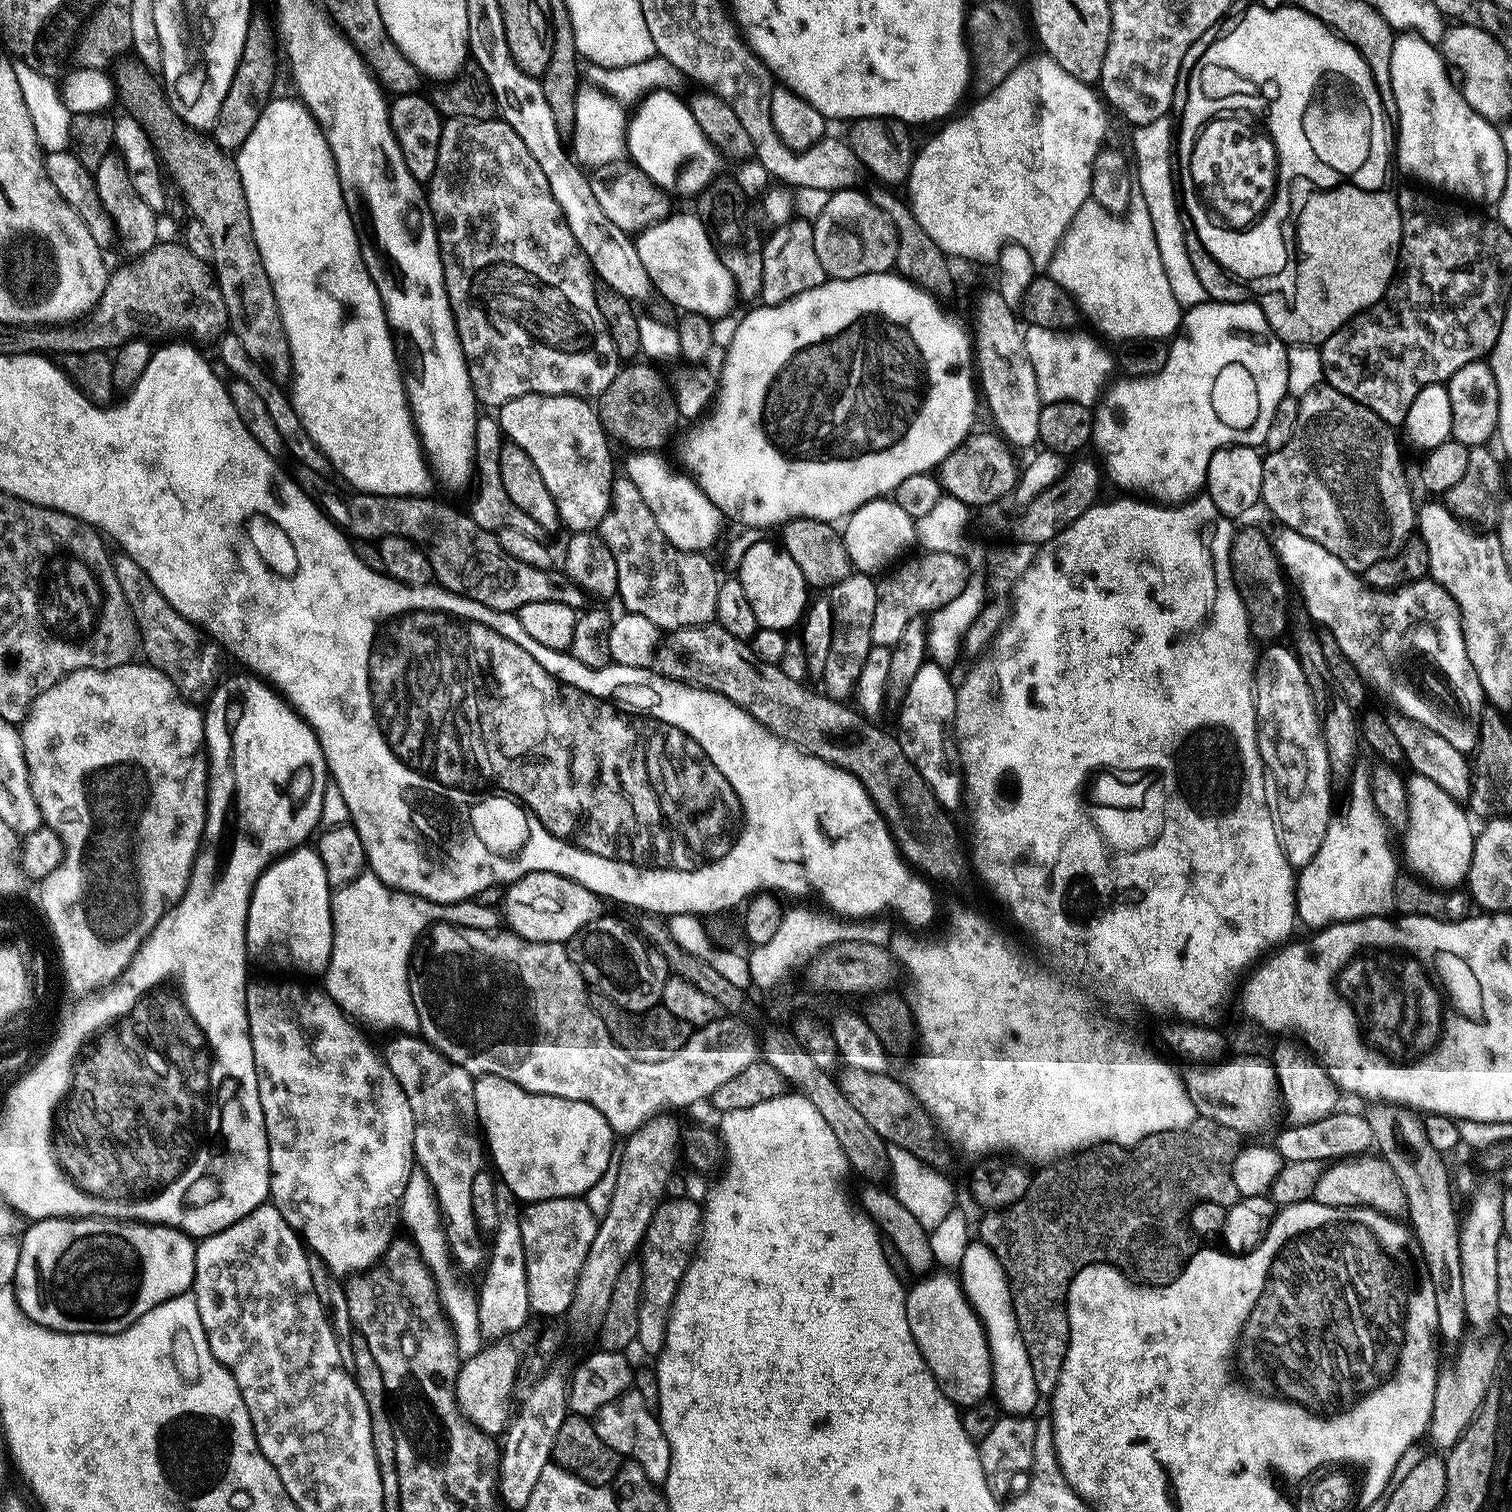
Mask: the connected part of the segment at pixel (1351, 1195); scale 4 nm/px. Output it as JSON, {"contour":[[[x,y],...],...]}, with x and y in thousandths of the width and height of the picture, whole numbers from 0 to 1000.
{"contour":[[[903,763],[896,766],[890,766],[879,769],[874,774],[869,782],[867,793],[874,798],[882,798],[883,799],[897,799],[899,798],[902,800],[909,800],[913,803],[921,803],[929,798],[929,791],[926,780],[919,770],[912,763]]]}

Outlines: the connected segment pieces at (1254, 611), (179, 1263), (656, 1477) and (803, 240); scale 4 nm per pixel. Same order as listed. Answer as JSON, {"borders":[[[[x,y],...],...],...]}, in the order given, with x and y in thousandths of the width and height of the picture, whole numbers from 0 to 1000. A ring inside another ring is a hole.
{"borders":[[[[823,349],[817,353],[813,361],[815,384],[825,407],[825,417],[831,424],[844,425],[852,415],[852,389],[850,379],[847,375],[839,358],[831,349]]],[[[65,804],[55,806],[38,806],[36,807],[25,807],[18,810],[16,817],[13,820],[13,831],[12,832],[12,843],[9,847],[11,860],[24,876],[36,881],[80,881],[83,880],[94,869],[102,866],[107,861],[116,857],[121,857],[128,851],[130,846],[130,823],[128,818],[124,817],[118,812],[112,812],[110,810],[99,810],[89,807],[69,807]]],[[[420,919],[411,921],[407,926],[397,929],[396,934],[394,935],[393,941],[396,946],[396,951],[401,954],[411,964],[415,964],[417,968],[425,970],[431,979],[438,980],[443,972],[443,956],[440,954],[440,948],[438,946],[435,935],[425,927],[425,922]]],[[[525,144],[513,151],[513,153],[504,163],[504,192],[503,198],[506,202],[519,201],[533,192],[538,192],[546,183],[541,167],[538,166],[538,152],[535,146]]]]}

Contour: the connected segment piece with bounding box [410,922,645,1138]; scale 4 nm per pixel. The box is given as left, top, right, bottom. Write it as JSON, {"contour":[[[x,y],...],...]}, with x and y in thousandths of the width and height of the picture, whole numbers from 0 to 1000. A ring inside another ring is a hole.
{"contour":[[[289,610],[282,614],[274,628],[271,646],[275,649],[282,643],[289,643],[292,656],[273,655],[272,662],[274,668],[276,668],[278,680],[283,680],[282,685],[288,688],[291,695],[298,700],[298,702],[306,705],[309,709],[327,710],[328,704],[333,704],[336,698],[339,698],[337,713],[348,722],[375,728],[387,728],[400,738],[408,752],[415,753],[419,749],[424,748],[427,743],[424,741],[414,741],[411,738],[414,735],[413,729],[407,729],[407,713],[410,713],[410,718],[413,718],[411,712],[414,710],[414,704],[419,704],[421,699],[411,694],[411,692],[403,687],[398,673],[396,673],[390,665],[388,649],[376,633],[375,626],[373,624],[346,622],[341,618],[325,618],[328,618],[293,610]]]}

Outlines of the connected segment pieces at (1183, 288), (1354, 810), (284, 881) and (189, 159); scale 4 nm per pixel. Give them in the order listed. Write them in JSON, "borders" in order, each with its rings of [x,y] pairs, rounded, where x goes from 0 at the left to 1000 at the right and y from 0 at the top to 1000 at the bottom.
{"borders":[[[[769,77],[760,82],[753,83],[754,93],[751,95],[750,111],[753,114],[753,123],[759,137],[761,147],[763,149],[763,160],[766,160],[769,179],[771,179],[771,184],[774,184],[774,192],[776,192],[776,197],[780,200],[781,204],[785,205],[797,200],[800,194],[798,188],[796,187],[796,182],[793,179],[791,181],[792,175],[787,171],[787,162],[784,160],[784,155],[782,152],[782,144],[778,136],[775,122],[776,82],[774,80],[772,77]]],[[[902,511],[894,511],[894,519],[892,521],[892,532],[884,536],[878,544],[877,554],[872,565],[863,574],[859,575],[857,583],[857,604],[860,612],[872,615],[879,611],[888,611],[890,608],[899,608],[908,605],[909,602],[917,602],[920,600],[920,586],[923,578],[921,558],[918,556],[919,548],[911,534],[909,519]]],[[[196,560],[192,563],[187,564],[185,567],[180,569],[173,577],[171,582],[167,585],[167,593],[164,597],[164,606],[163,607],[163,618],[161,623],[164,626],[164,634],[167,638],[173,638],[175,640],[186,640],[188,643],[199,643],[201,646],[209,646],[216,643],[217,637],[220,633],[220,594],[220,591],[217,587],[216,575],[213,573],[213,567],[209,564],[208,560]]],[[[113,70],[111,72],[111,79],[108,79],[108,87],[100,87],[98,91],[110,116],[112,114],[120,127],[127,140],[126,142],[134,147],[141,161],[142,171],[139,177],[149,202],[153,222],[160,226],[163,234],[165,234],[167,239],[172,241],[182,253],[190,255],[194,249],[192,229],[181,189],[176,181],[173,168],[167,157],[167,147],[165,147],[159,115],[150,101],[140,93],[135,94],[130,90],[130,88],[124,88],[124,83],[118,79]]]]}

